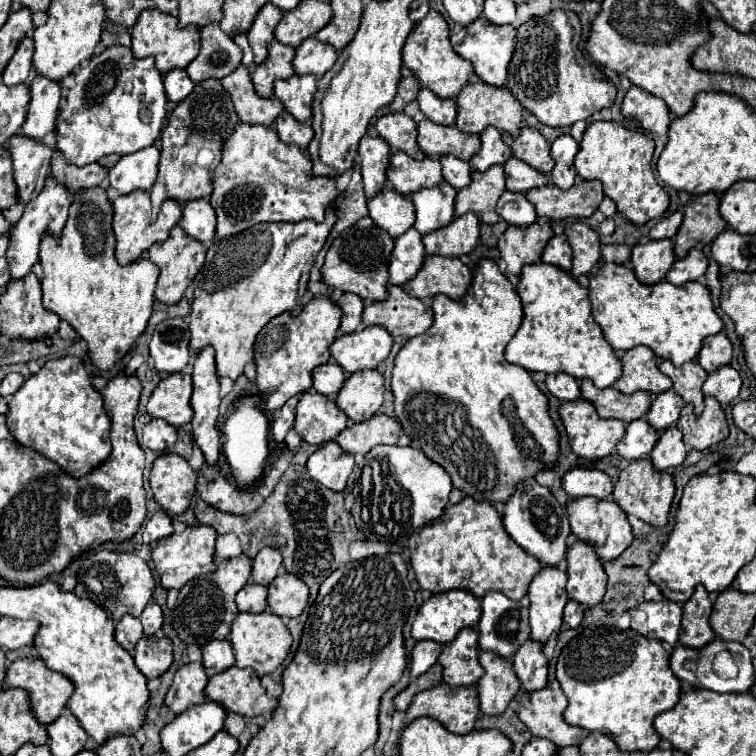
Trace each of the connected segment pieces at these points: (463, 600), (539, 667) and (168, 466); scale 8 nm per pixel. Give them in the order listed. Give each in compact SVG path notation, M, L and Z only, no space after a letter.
M465 589L437 593L437 595L431 595L419 607L419 613L417 613L415 621L413 621L411 637L417 639L417 641L431 639L431 641L437 641L437 643L449 643L449 641L453 641L453 637L457 637L457 633L461 629L475 627L479 623L479 617L481 617L481 603L473 593L469 593Z
M527 639L515 653L515 673L521 681L523 691L537 691L547 685L547 657L539 641Z
M175 453L157 457L149 475L149 485L155 501L173 515L183 513L191 505L195 483L197 473L193 473L189 463Z

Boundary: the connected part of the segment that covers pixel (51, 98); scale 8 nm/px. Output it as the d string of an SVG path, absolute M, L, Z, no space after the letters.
M37 75L31 85L31 103L27 111L27 121L21 127L19 135L41 141L49 131L53 131L59 101L61 101L59 83Z

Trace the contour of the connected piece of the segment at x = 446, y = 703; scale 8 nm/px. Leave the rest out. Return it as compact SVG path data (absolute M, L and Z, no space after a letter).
M445 683L421 691L413 705L407 709L405 723L411 723L417 717L433 717L441 721L449 731L465 735L473 731L473 725L479 715L479 697L477 687L449 687Z

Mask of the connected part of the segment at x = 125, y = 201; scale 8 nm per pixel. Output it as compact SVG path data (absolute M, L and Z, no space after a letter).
M131 193L129 197L121 195L113 201L113 235L115 235L115 257L121 265L129 265L141 257L153 243L163 243L169 237L169 231L179 223L181 207L175 201L165 201L155 223L151 223L151 203L149 193Z

